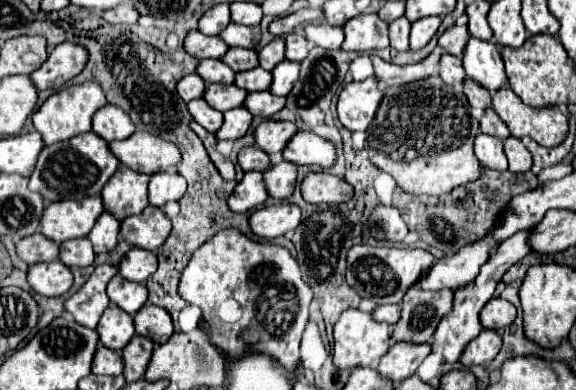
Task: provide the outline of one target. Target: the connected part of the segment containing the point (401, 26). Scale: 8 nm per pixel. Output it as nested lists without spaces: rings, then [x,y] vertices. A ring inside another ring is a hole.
[[[398,17],[390,23],[390,47],[398,51],[408,49],[408,33],[410,33],[410,21],[406,17]]]

